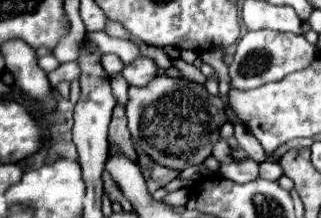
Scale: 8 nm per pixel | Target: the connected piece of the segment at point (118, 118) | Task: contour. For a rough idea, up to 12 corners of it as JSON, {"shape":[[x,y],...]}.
{"shape":[[124,105],[112,111],[110,137],[128,159],[136,161],[130,131],[126,127]]}

